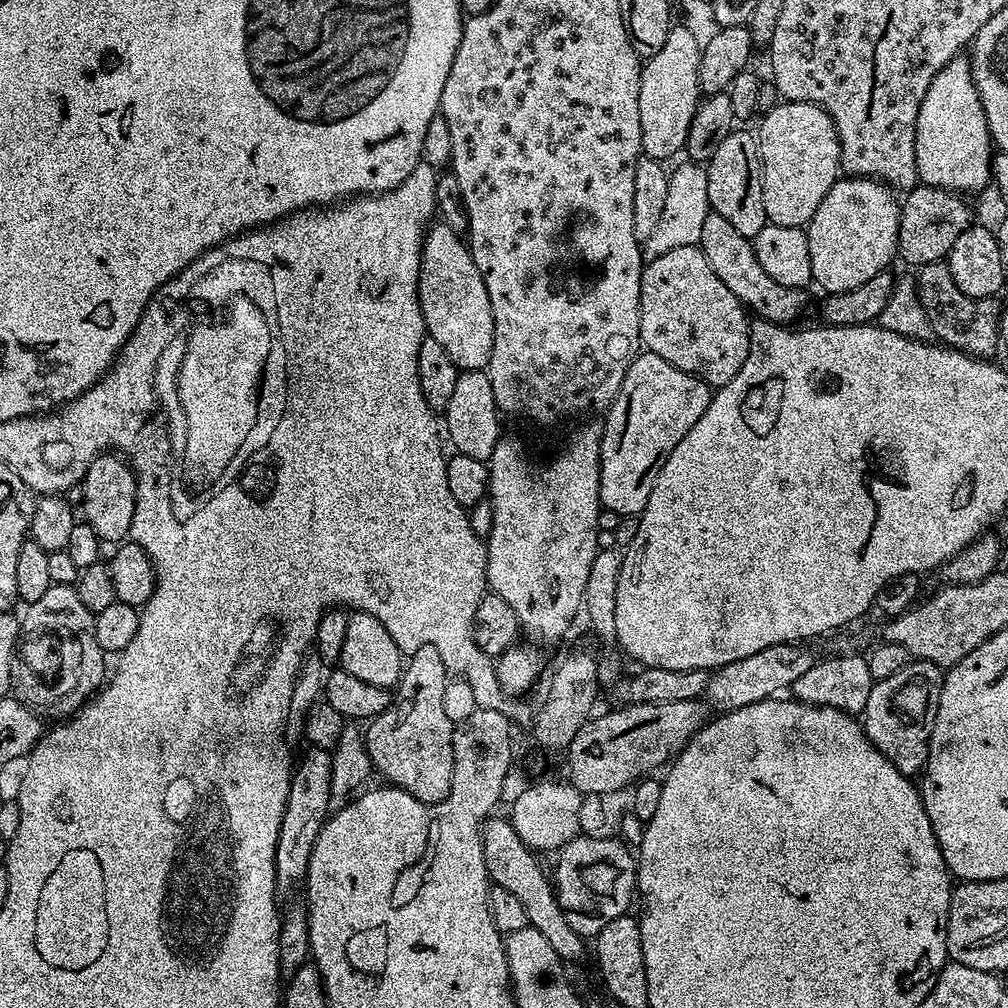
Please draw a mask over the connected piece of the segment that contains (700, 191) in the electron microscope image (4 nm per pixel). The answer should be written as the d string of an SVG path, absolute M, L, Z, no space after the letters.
M685 160L675 171L669 173L665 205L654 230L642 242L641 256L645 263L660 258L669 250L680 246L697 245L701 238L703 223L711 211L707 169L698 162Z

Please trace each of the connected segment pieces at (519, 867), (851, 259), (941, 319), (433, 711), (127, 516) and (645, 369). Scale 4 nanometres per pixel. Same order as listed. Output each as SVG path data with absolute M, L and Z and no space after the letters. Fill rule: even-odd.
M491 817L485 823L484 831L482 831L483 854L485 855L486 870L491 883L497 888L506 890L514 898L518 898L518 902L522 902L522 910L526 910L526 918L531 928L538 930L538 934L542 934L542 938L546 938L546 942L550 942L551 948L554 949L554 954L558 954L561 960L571 962L571 960L582 959L584 956L584 944L586 944L585 937L575 933L573 927L567 922L566 916L562 912L562 906L559 905L559 898L556 896L556 889L549 873L547 872L546 874L542 870L535 858L537 855L533 852L533 849L522 842L521 836L514 830L511 821L506 818L502 820L498 817Z
M845 177L837 179L834 186L827 191L826 197L822 198L821 205L811 216L806 225L807 245L810 247L811 258L811 274L813 283L816 286L820 286L823 293L832 295L834 293L849 292L852 289L857 289L858 286L862 286L863 283L868 282L871 278L877 276L878 273L885 271L889 266L888 264L897 257L899 253L899 241L900 241L900 213L901 207L898 200L894 198L895 193L888 188L883 181L878 181L871 177Z
M944 262L923 265L916 277L916 287L932 327L932 335L941 345L957 348L959 352L977 358L993 355L991 352L995 350L996 344L1001 343L999 299L990 296L974 298L970 294L962 294L962 290L958 290L958 282L954 282L948 265Z
M422 646L407 657L404 675L395 689L392 705L382 714L372 717L367 725L366 745L373 769L385 776L389 785L401 788L413 801L422 804L440 804L452 792L454 778L454 720L448 717L448 704L444 701L444 687L450 673L444 665L444 656L434 646Z
M102 454L94 458L78 492L84 495L83 523L90 525L101 542L116 546L129 539L136 505L136 474L119 455Z
M644 350L634 358L634 362L626 370L622 378L622 386L614 398L602 420L600 438L600 503L616 515L616 518L639 516L650 498L650 490L654 490L654 482L658 478L658 470L670 458L670 450L682 442L682 438L702 418L702 414L710 406L713 389L705 380L699 380L693 372L678 370L666 358Z

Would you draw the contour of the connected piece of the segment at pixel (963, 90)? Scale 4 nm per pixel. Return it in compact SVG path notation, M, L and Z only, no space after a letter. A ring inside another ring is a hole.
M967 59L951 60L930 82L916 123L916 174L920 184L969 194L989 187L994 145Z

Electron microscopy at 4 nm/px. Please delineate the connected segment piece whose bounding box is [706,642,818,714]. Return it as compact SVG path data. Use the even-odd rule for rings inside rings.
M800 642L766 646L766 650L758 650L758 654L750 654L750 658L738 658L738 662L730 662L726 666L715 669L714 675L708 681L707 703L713 709L716 707L715 711L717 713L723 714L734 708L750 706L754 702L762 702L763 700L779 697L783 693L780 691L783 688L784 691L791 689L792 684L798 682L798 678L802 678L802 674L806 674L806 670L810 670L810 666L816 663L817 659L817 653L812 653L808 646Z

